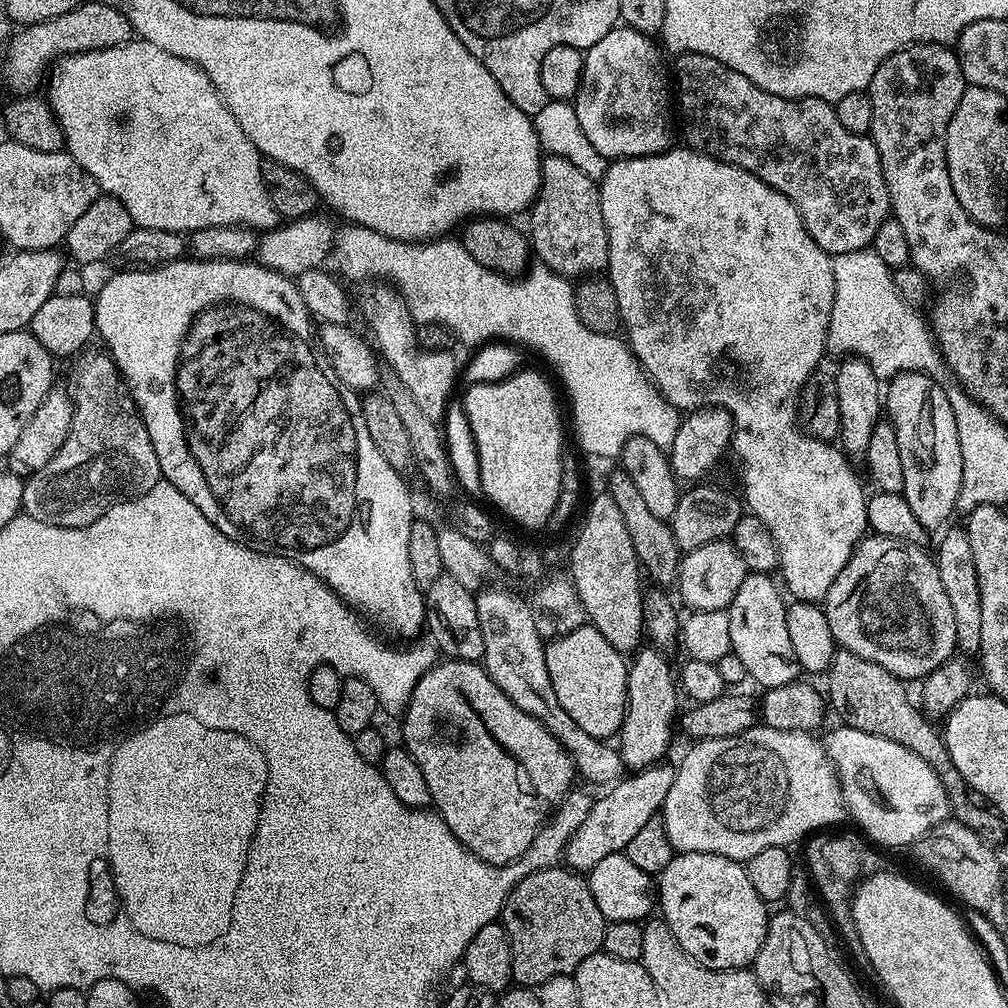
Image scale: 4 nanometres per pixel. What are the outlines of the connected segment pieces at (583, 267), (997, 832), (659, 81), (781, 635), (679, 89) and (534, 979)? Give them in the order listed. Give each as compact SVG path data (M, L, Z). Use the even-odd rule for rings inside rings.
M545 155L540 162L540 189L530 209L532 232L530 248L535 259L560 276L588 278L608 267L608 235L606 222L602 218L602 202L597 181L586 176L566 158Z
M843 650L837 651L836 657L832 659L826 679L828 679L827 703L831 711L833 708L844 719L841 721L846 722L847 727L857 728L866 734L890 738L890 742L898 742L898 746L914 750L914 754L918 754L918 758L925 760L934 770L934 774L938 774L948 795L951 815L958 822L993 841L1003 838L1005 821L991 807L979 808L978 805L968 801L970 789L950 758L950 750L946 746L941 729L937 725L936 728L932 725L935 723L917 707L913 697L912 700L908 697L908 692L904 689L907 688L905 681L899 676L890 674L890 670L878 666L878 662L870 662L858 654Z
M617 26L612 29L610 34L606 34L606 38L599 40L592 48L584 52L584 69L582 70L582 78L580 79L580 88L574 97L574 105L576 108L578 121L581 122L582 131L589 138L591 146L598 150L599 154L607 157L609 161L623 160L630 156L657 156L660 152L667 152L673 147L672 140L672 120L674 124L674 108L668 105L668 96L670 100L670 84L664 81L664 64L660 61L661 49L656 49L657 41L650 36L643 36L638 30L633 28L625 28Z
M749 571L726 610L730 618L731 652L742 658L742 666L746 666L749 677L753 681L756 679L764 690L789 684L802 672L800 663L796 661L794 645L790 642L790 630L786 630L788 604L780 597L781 589L778 584L776 589L772 579L771 575L763 572Z
M682 52L675 60L674 96L680 99L678 120L684 123L687 147L704 156L738 166L790 198L810 238L814 238L814 242L818 242L829 256L850 254L871 245L874 234L878 234L878 226L889 219L892 206L886 178L882 174L882 162L871 135L859 136L846 130L846 126L838 122L838 114L829 101L818 98L787 100L778 94L770 94L754 86L746 74L738 74L738 70L730 70L730 66L718 62L718 58Z
M564 866L538 870L516 882L514 890L506 898L502 923L512 943L512 978L517 985L535 989L555 976L575 973L576 968L586 958L604 947L605 918L590 894L587 879L575 870Z

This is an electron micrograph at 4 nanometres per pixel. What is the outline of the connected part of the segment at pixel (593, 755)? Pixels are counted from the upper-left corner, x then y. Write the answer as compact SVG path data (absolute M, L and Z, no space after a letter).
M485 586L475 593L476 609L478 610L478 626L482 630L482 646L484 658L482 667L488 671L490 678L518 706L518 710L526 710L558 742L572 759L577 773L585 776L592 784L611 786L625 775L624 759L620 757L619 747L613 746L608 740L599 740L574 722L566 710L562 710L562 702L554 695L554 685L550 683L550 674L546 674L546 654L544 653L545 641L534 630L534 614L532 605L527 599L515 596L504 588L491 588Z

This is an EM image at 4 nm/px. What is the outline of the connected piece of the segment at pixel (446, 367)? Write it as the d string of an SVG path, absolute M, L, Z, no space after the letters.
M372 282L358 300L358 312L364 315L368 328L372 331L371 339L382 357L383 363L392 367L391 371L399 377L410 390L414 402L418 402L418 410L431 420L443 421L445 409L450 403L452 387L458 384L458 366L451 351L432 351L423 348L416 340L417 325L400 293L387 282Z

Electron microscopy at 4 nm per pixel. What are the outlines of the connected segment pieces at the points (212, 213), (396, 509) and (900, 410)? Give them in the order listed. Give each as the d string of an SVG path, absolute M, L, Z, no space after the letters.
M133 38L126 44L119 44L113 48L103 48L93 52L79 52L77 56L65 56L57 59L50 68L50 80L52 85L46 91L48 104L54 110L58 122L62 126L64 135L64 147L68 155L73 156L96 180L96 187L103 195L113 196L122 206L126 206L126 214L130 214L133 225L138 228L150 230L170 230L171 232L183 232L191 234L203 228L217 228L218 226L230 226L239 224L246 228L267 230L277 227L282 217L270 202L270 194L266 194L266 186L262 182L261 154L246 138L242 126L238 126L238 118L230 114L230 110L224 105L224 100L218 94L218 90L210 82L210 78L197 64L178 58L158 46L154 46L149 40Z
M181 258L179 260L172 260L168 264L161 264L158 268L133 267L131 270L120 271L124 272L114 273L101 286L100 293L95 293L96 330L99 339L104 339L104 344L108 347L105 348L107 355L111 356L112 361L115 362L116 369L120 371L125 384L127 384L130 390L130 394L134 398L136 408L140 411L142 422L150 434L150 442L154 442L154 454L158 454L158 466L160 467L161 477L167 483L174 485L179 492L186 494L186 498L190 498L190 502L194 502L194 506L198 506L198 510L202 510L202 514L206 514L206 518L210 518L210 522L214 522L214 526L218 526L218 530L222 530L222 534L231 536L233 540L238 540L249 546L255 546L265 552L270 552L273 556L284 556L287 560L293 560L295 564L302 565L307 572L313 572L323 584L328 585L332 591L338 593L349 608L363 614L365 617L373 616L380 623L381 629L379 628L379 631L381 633L389 632L392 636L416 636L419 634L420 628L422 632L426 624L425 593L414 582L414 574L410 574L410 526L414 519L412 496L408 493L407 486L404 485L405 477L401 473L394 471L390 466L390 462L386 462L386 458L382 458L382 454L374 446L374 438L370 438L370 430L366 430L366 418L362 418L361 397L353 392L351 388L348 388L346 382L342 382L338 378L338 374L334 374L334 370L330 366L323 348L320 346L317 336L318 328L314 323L314 317L309 312L308 307L302 302L302 294L298 294L295 279L278 274L274 270L270 270L266 266L255 263L248 258L243 260Z
M902 372L897 373L887 385L884 394L884 406L889 423L895 428L895 438L898 441L898 454L901 455L902 472L903 472L903 495L910 505L910 510L913 510L917 515L918 522L921 522L926 530L940 527L950 516L951 512L957 511L957 496L961 492L962 482L962 446L958 446L958 426L954 421L954 410L950 410L950 402L948 398L947 389L940 386L933 375L925 372Z

